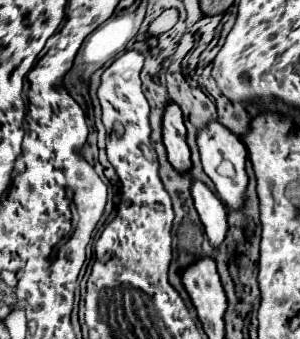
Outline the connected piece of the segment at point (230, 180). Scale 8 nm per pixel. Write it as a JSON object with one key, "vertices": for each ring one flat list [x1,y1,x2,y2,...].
{"vertices":[[211,123,209,127,201,129,197,143,199,143,199,151,201,151,203,169,209,175,209,179,215,183,219,199,233,211,245,209,247,185,249,185,249,177,245,171,245,161,247,161,245,145,229,129,221,127,221,123]]}

